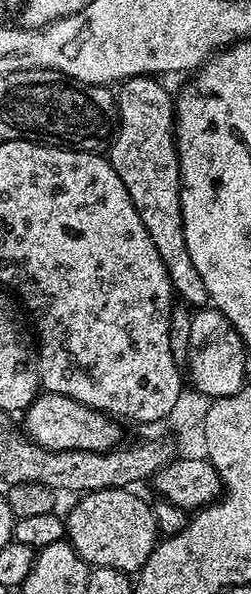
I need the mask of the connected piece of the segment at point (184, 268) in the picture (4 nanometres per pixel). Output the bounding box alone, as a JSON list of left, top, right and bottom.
[109,75,209,307]

